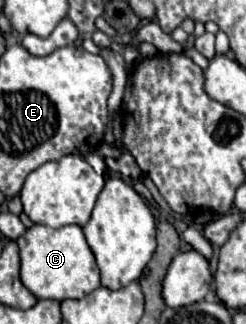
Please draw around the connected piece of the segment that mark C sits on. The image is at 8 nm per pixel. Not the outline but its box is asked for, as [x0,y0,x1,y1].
[19,224,101,300]

